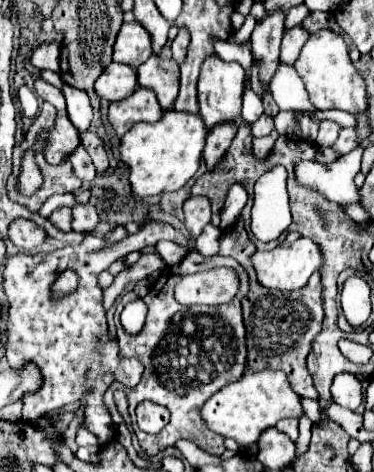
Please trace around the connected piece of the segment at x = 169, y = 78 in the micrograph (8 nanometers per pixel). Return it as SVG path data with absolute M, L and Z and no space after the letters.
M150 56L138 68L138 82L144 88L152 88L158 96L160 106L164 110L170 110L174 106L174 100L178 96L178 86L180 86L178 62L172 58Z

